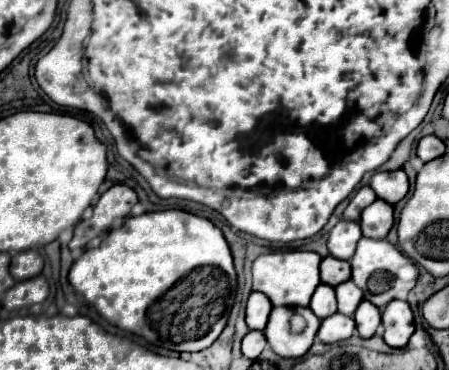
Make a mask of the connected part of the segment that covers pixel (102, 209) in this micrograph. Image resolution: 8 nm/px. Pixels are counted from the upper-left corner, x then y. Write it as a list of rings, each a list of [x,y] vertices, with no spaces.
[[[123,183],[113,185],[109,191],[105,191],[99,197],[97,205],[93,207],[91,227],[97,229],[99,233],[109,231],[113,219],[127,217],[135,203],[137,203],[137,193],[131,187],[127,187]]]

